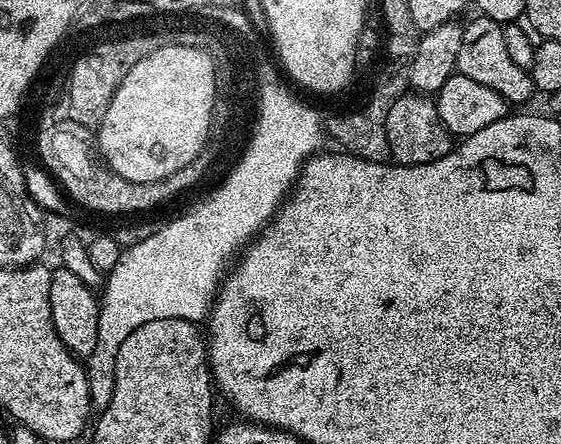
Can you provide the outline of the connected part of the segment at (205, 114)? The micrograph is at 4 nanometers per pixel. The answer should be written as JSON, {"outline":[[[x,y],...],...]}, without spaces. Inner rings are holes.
{"outline":[[[168,46],[165,50],[161,48],[161,54],[151,52],[145,59],[139,60],[139,64],[136,64],[131,72],[127,72],[123,84],[119,84],[119,88],[107,108],[107,116],[103,116],[101,125],[95,134],[95,142],[99,147],[99,154],[104,165],[119,176],[123,176],[132,182],[155,181],[157,180],[157,174],[169,176],[169,170],[173,170],[173,166],[183,166],[185,158],[193,158],[193,150],[197,150],[197,146],[201,146],[201,138],[205,138],[205,126],[209,122],[209,98],[213,98],[213,85],[218,82],[214,80],[213,74],[209,74],[209,62],[205,62],[205,55],[209,50],[203,54],[197,54],[197,51],[199,51],[199,48]]]}

